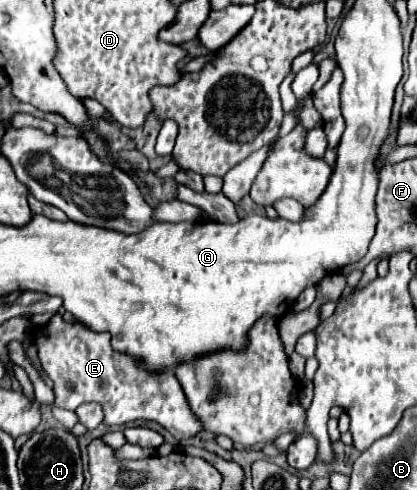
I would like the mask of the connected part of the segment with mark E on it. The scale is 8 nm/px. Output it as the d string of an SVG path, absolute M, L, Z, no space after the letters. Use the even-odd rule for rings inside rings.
M56 313L44 327L32 333L32 339L38 349L42 371L54 381L56 407L74 411L78 405L94 401L102 405L102 423L108 427L146 419L160 423L178 441L202 431L200 421L188 409L184 391L174 373L166 371L166 375L150 375L148 371L138 371L138 367L134 367L126 355L112 349L110 335L92 331L82 323L70 325ZM66 383L72 383L74 389L68 391Z

